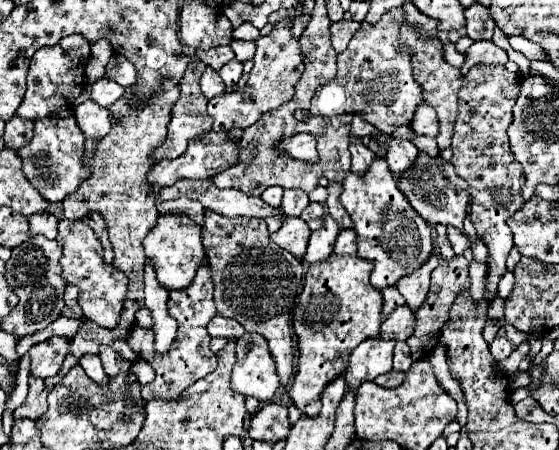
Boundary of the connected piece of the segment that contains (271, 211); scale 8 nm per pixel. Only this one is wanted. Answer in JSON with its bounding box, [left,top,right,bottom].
[159,180,285,220]

